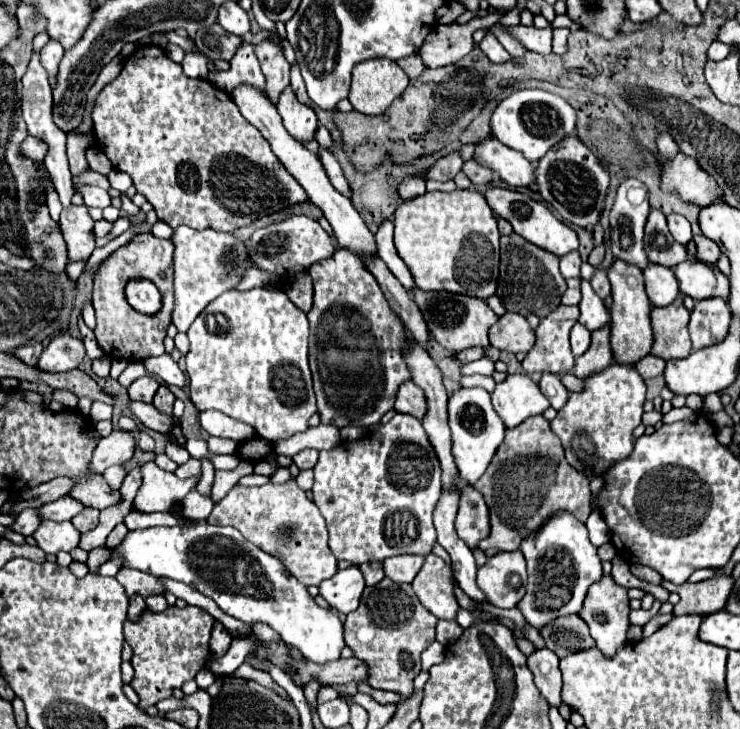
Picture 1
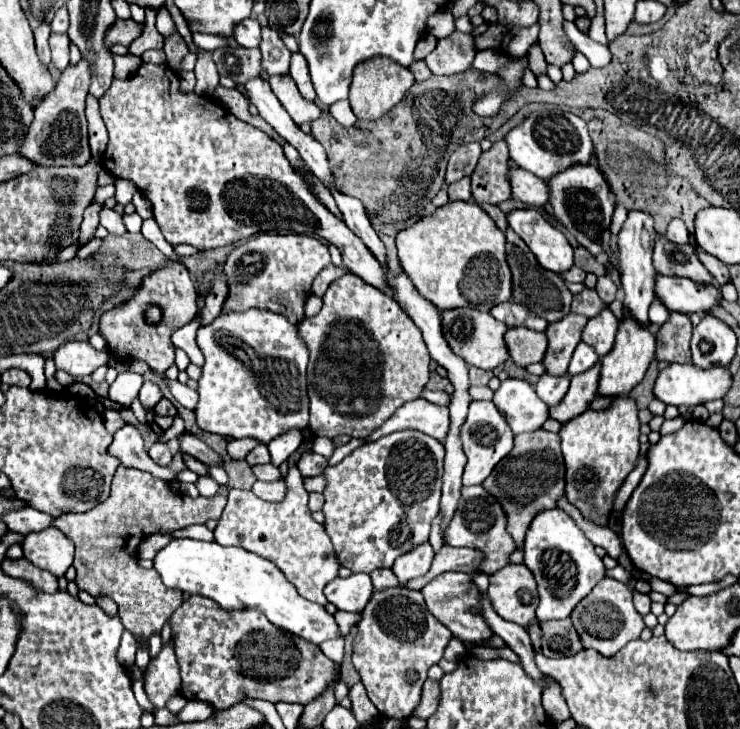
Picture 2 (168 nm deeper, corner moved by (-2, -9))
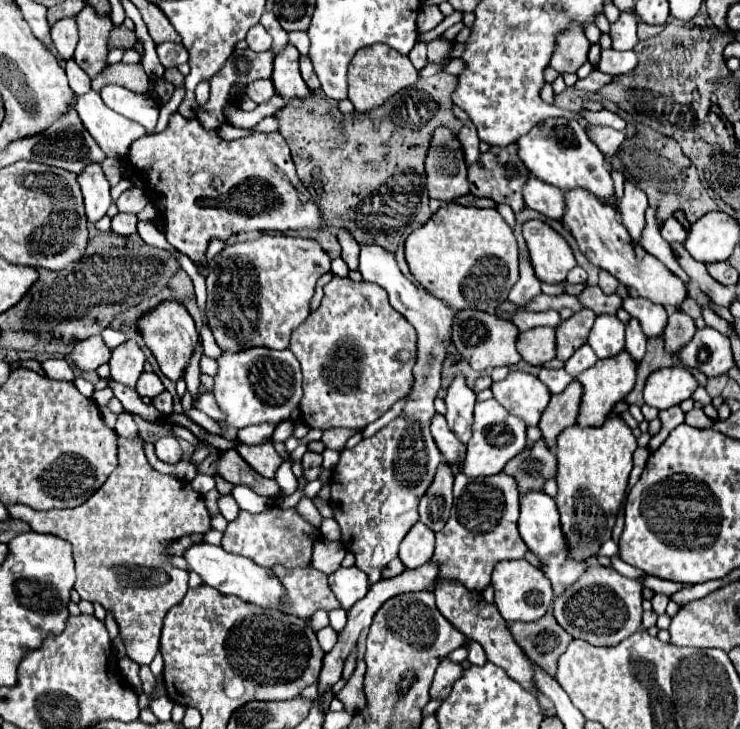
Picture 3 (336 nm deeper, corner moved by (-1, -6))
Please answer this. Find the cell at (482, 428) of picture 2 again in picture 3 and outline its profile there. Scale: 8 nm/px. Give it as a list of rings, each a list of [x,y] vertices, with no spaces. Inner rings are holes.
[[[497,399],[475,403],[473,437],[467,445],[467,459],[463,465],[463,473],[469,477],[487,477],[501,473],[503,467],[525,449],[525,431],[527,425],[519,417],[513,417]]]

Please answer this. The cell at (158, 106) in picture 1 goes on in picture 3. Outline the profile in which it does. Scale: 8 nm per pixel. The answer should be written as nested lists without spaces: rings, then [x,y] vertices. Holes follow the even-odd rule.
[[[173,113],[167,129],[135,141],[127,159],[133,169],[149,171],[145,191],[159,215],[163,209],[165,237],[197,268],[208,264],[205,252],[211,237],[227,239],[237,231],[325,227],[317,203],[295,173],[289,145],[277,131],[223,141],[217,131],[201,129],[197,119],[187,121]]]

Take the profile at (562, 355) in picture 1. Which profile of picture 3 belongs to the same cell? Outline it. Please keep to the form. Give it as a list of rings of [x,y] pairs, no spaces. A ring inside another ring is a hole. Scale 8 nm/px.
[[[581,309],[567,321],[561,321],[561,325],[557,327],[557,359],[567,361],[581,345],[587,343],[595,317],[597,315],[591,309]]]

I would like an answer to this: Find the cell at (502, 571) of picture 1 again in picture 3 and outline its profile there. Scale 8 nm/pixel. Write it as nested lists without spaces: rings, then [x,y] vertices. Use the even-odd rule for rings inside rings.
[[[525,559],[499,561],[493,569],[493,589],[495,589],[495,605],[507,623],[537,621],[547,613],[547,609],[553,603],[551,581],[543,575],[541,569],[533,567]]]

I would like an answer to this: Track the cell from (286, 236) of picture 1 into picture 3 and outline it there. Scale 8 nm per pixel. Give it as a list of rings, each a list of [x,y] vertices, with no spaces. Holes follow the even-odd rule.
[[[259,235],[253,241],[241,241],[227,245],[219,255],[209,261],[207,273],[207,321],[217,345],[223,351],[245,351],[253,347],[287,349],[291,331],[301,325],[309,315],[309,301],[313,297],[315,283],[321,275],[329,273],[331,259],[313,239],[281,235]]]

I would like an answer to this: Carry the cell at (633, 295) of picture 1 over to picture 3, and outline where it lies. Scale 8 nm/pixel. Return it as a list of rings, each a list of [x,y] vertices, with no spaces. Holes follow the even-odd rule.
[[[625,351],[619,353],[613,359],[601,359],[593,367],[583,371],[577,377],[577,381],[583,387],[577,425],[581,425],[581,427],[599,427],[599,425],[603,425],[605,419],[609,417],[609,413],[613,411],[615,403],[623,401],[627,397],[627,393],[633,389],[635,371],[637,371],[637,365],[633,365],[633,361],[629,361],[629,353],[625,353]]]

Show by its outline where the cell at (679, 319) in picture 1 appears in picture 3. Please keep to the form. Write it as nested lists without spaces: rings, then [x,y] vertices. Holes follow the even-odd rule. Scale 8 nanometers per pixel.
[[[673,311],[669,315],[669,323],[667,323],[667,329],[663,333],[663,339],[665,339],[665,349],[669,353],[677,353],[685,343],[691,341],[691,337],[695,335],[695,323],[693,319],[683,313],[683,311]]]

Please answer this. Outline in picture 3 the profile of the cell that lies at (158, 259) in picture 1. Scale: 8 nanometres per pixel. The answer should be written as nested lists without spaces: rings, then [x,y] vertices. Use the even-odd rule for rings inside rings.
[[[165,301],[157,309],[147,313],[145,317],[141,317],[139,331],[141,331],[147,347],[153,351],[161,373],[171,381],[179,381],[185,375],[185,369],[191,361],[195,345],[199,343],[199,333],[195,329],[195,323],[189,317],[187,309],[177,301]]]

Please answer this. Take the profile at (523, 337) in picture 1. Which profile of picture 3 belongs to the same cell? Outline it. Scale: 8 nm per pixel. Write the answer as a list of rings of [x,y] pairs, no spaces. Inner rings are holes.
[[[535,327],[525,333],[519,333],[517,351],[531,365],[543,365],[555,359],[555,329]]]

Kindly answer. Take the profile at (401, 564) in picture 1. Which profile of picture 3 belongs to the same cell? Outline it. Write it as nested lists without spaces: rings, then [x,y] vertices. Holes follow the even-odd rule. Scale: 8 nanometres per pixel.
[[[417,521],[409,529],[405,539],[401,541],[399,559],[403,561],[403,565],[407,569],[415,569],[415,567],[419,567],[431,559],[433,547],[435,547],[435,533],[427,525]]]

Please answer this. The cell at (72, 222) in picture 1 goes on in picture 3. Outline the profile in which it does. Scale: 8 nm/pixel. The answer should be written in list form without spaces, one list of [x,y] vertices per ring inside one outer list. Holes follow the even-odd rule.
[[[89,163],[77,175],[77,181],[81,185],[81,193],[85,199],[87,219],[95,223],[107,213],[109,205],[113,203],[109,195],[109,181],[105,179],[105,173],[101,171],[101,163]]]

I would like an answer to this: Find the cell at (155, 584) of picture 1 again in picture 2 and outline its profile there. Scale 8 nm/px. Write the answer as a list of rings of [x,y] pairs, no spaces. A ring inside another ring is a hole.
[[[120,466],[114,474],[112,492],[106,502],[98,504],[90,512],[66,513],[56,518],[58,524],[54,526],[76,546],[74,568],[78,572],[78,588],[92,596],[110,596],[118,604],[118,616],[126,630],[130,630],[136,640],[146,642],[152,632],[162,630],[164,620],[182,604],[182,592],[166,588],[160,576],[154,576],[156,572],[144,570],[136,564],[136,548],[142,542],[142,534],[148,536],[154,532],[178,530],[190,524],[204,524],[210,518],[220,518],[228,490],[228,486],[220,486],[220,492],[212,498],[190,498],[172,492],[164,480],[158,480],[148,472]]]

